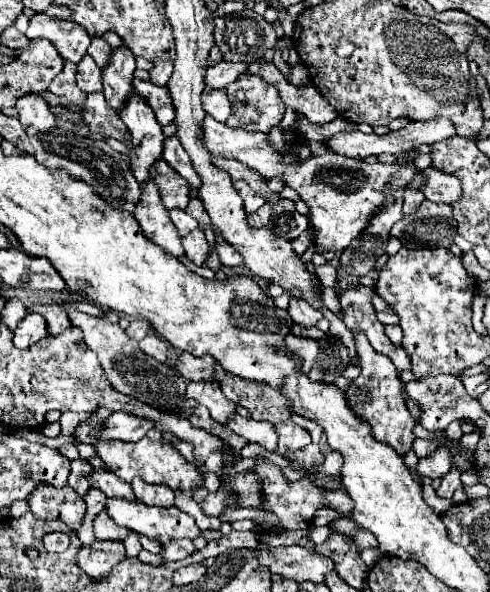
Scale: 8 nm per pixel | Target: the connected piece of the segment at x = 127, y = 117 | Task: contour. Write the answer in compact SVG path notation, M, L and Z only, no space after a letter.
M130 94L130 100L124 104L120 118L126 124L132 142L132 152L128 154L130 170L142 186L154 180L154 164L158 158L162 158L164 134L146 100L134 94Z

